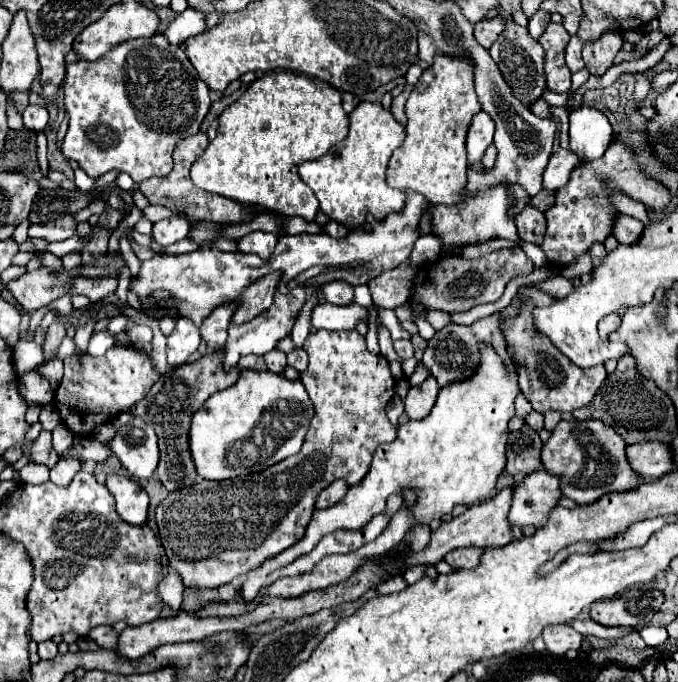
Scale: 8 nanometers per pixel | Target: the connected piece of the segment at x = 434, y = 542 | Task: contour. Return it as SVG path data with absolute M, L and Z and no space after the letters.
M504 488L500 490L496 496L492 496L490 500L484 500L480 504L470 506L462 516L452 518L450 522L444 522L438 530L432 532L430 544L424 552L410 552L408 556L408 566L416 566L416 564L436 564L444 558L446 552L454 550L454 548L464 548L464 546L478 546L478 548L498 548L504 546L508 542L512 542L512 532L510 532L510 524L506 520L508 510L510 510L510 502L512 502L512 490Z

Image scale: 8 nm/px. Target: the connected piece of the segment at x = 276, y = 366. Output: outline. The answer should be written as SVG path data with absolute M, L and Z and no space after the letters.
M272 350L272 352L264 354L264 360L268 364L268 370L272 370L276 374L282 374L284 368L286 368L286 354L282 354L278 350Z

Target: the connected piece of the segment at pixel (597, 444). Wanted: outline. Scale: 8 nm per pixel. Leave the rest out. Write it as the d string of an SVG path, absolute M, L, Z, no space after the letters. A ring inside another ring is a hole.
M562 420L542 446L542 466L546 472L560 476L560 492L564 496L572 498L576 504L590 504L604 496L604 492L624 492L640 484L638 474L628 468L624 448L626 442L614 428L600 420Z

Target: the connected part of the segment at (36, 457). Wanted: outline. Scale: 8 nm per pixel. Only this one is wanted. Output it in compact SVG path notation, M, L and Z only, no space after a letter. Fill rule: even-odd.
M42 430L40 436L34 440L34 446L32 446L32 452L30 452L30 462L46 464L48 468L52 468L58 462L58 456L52 448L52 432Z

